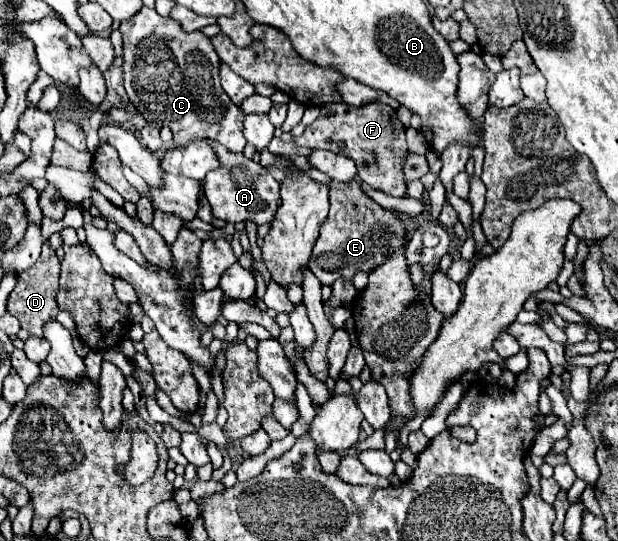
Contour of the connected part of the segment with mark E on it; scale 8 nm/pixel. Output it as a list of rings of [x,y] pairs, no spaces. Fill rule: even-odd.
[[[330,180],[328,190],[330,214],[324,222],[324,228],[320,230],[320,238],[310,260],[310,270],[322,284],[332,286],[338,278],[352,282],[356,272],[372,272],[374,268],[378,268],[378,264],[382,264],[382,260],[386,260],[386,256],[390,256],[390,252],[396,252],[398,248],[404,248],[408,244],[406,224],[392,210],[386,210],[370,200],[360,190],[360,184],[356,180]]]

